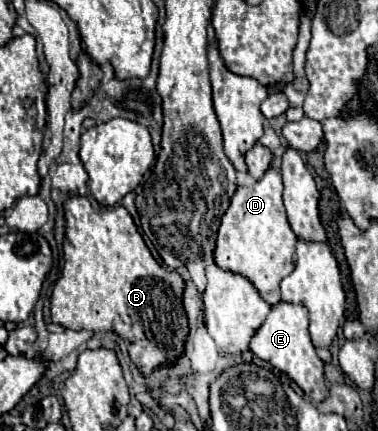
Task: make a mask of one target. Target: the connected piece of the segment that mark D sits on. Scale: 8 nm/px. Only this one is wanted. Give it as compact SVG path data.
M269 166L261 180L253 180L248 173L237 172L237 185L231 204L221 218L215 262L225 270L249 278L265 302L277 304L281 300L279 282L291 274L295 266L297 242L281 200L281 172L275 166Z

